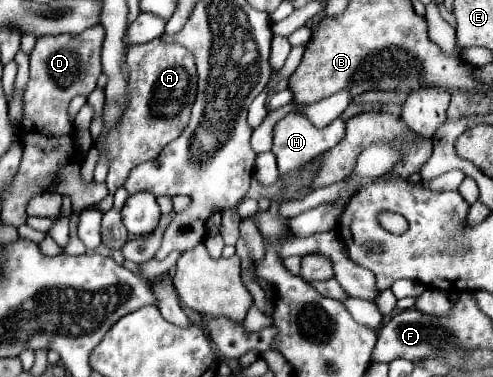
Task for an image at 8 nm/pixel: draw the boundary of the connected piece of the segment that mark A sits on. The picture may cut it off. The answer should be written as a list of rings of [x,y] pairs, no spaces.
[[[151,40],[145,44],[129,46],[127,50],[127,64],[129,64],[129,100],[125,114],[113,130],[115,134],[107,134],[101,142],[89,150],[81,164],[83,180],[91,180],[91,174],[99,162],[101,152],[105,150],[109,156],[109,174],[107,174],[107,188],[109,194],[115,194],[129,176],[133,166],[141,162],[153,160],[159,152],[179,138],[179,134],[189,124],[191,106],[195,102],[197,90],[197,72],[195,72],[195,58],[183,46],[165,46],[161,40]]]

